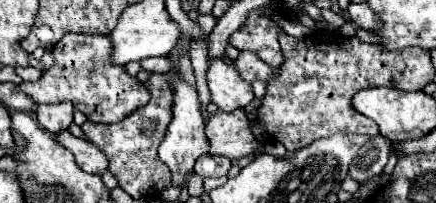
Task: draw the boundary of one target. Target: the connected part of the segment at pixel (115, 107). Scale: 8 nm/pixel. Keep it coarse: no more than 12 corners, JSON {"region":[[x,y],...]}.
{"region":[[65,34],[55,64],[21,90],[37,104],[71,100],[93,122],[149,102],[107,36]]}

